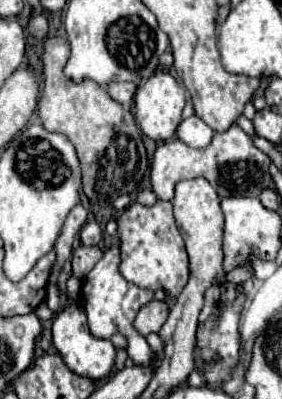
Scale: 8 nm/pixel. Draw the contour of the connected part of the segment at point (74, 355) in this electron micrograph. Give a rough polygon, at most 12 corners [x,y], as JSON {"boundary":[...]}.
{"boundary":[[69,305],[53,319],[53,345],[79,377],[105,379],[113,343],[89,333]]}

